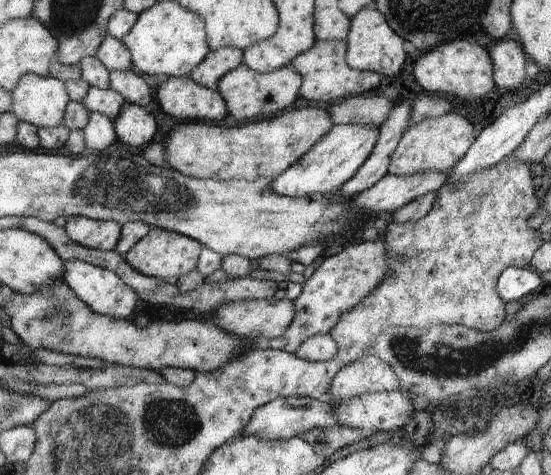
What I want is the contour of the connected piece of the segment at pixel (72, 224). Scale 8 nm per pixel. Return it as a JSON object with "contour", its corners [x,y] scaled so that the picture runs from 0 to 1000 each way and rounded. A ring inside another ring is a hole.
{"contour":[[[125,457],[118,484],[122,495],[143,516],[183,528],[212,526],[221,497],[218,469],[156,457]]]}

